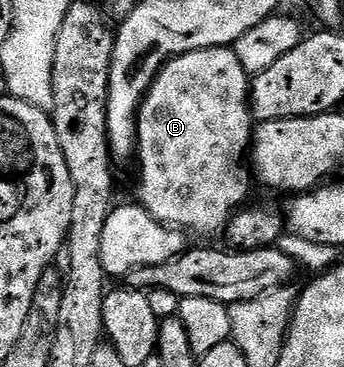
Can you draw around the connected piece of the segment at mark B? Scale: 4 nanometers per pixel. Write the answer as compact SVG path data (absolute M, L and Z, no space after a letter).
M210 46L204 50L194 50L188 54L182 54L169 61L155 77L139 107L138 115L138 149L139 160L139 198L138 205L144 206L154 218L172 228L178 228L184 232L192 230L195 234L219 234L226 231L227 223L235 217L237 211L244 205L243 202L251 194L251 182L253 174L249 169L248 154L253 137L253 119L251 117L251 83L245 67L241 64L238 53L234 49L225 46Z

